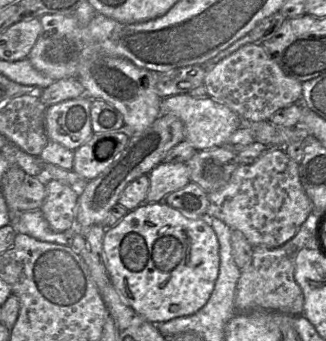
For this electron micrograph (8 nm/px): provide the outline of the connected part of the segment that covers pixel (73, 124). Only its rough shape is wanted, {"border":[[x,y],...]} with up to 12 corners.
{"border":[[84,95],[47,107],[48,139],[71,151],[93,134]]}

